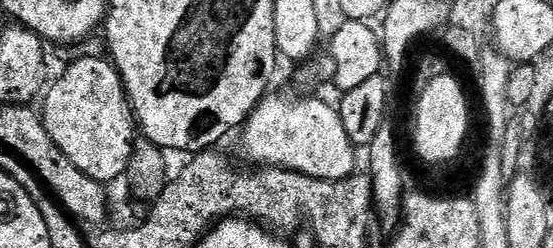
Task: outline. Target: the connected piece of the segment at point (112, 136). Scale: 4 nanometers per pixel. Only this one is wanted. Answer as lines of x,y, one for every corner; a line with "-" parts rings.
83,57
73,62
55,86
46,90
41,116
43,126
70,161
85,175
112,183
126,174
137,140
137,121
119,70
104,57

